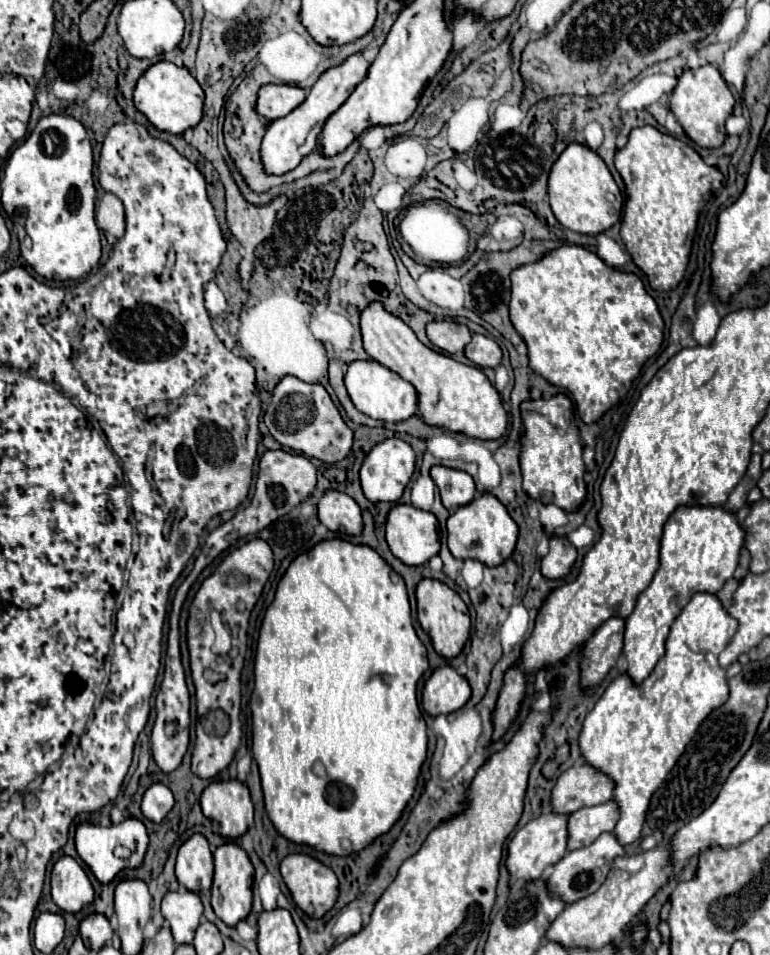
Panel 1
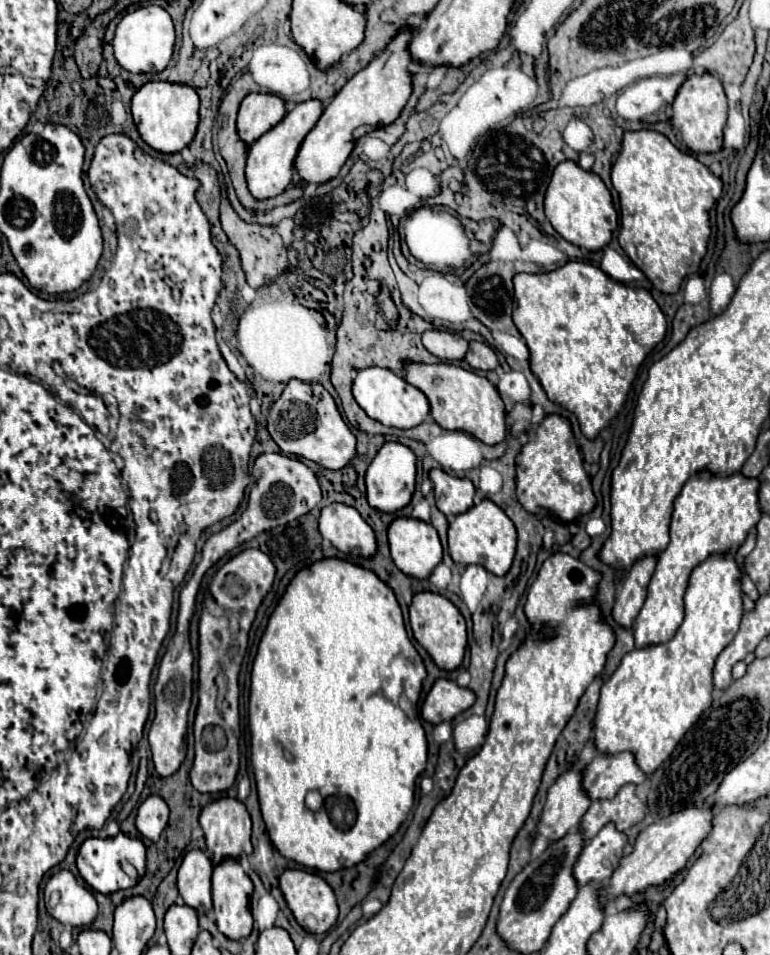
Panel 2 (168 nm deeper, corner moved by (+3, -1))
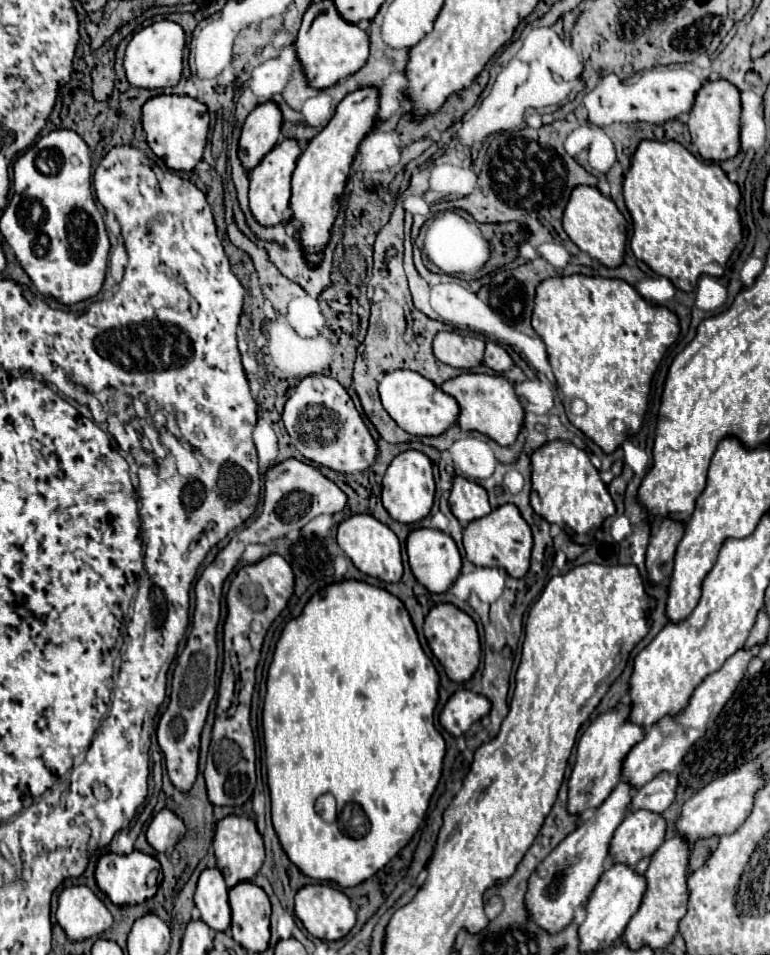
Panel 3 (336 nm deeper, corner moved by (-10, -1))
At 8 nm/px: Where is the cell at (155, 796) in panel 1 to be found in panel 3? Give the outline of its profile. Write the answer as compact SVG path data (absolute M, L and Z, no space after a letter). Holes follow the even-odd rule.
M161 809L147 827L147 841L157 853L165 853L169 847L175 847L183 835L185 823L169 809Z

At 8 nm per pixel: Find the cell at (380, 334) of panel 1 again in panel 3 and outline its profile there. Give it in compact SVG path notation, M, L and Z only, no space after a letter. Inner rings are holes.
M461 373L459 377L445 381L441 385L445 393L457 399L461 413L459 413L459 425L463 431L479 431L499 445L513 445L519 429L525 419L525 409L519 403L519 397L515 395L513 385L501 377L501 375L481 375L481 373Z

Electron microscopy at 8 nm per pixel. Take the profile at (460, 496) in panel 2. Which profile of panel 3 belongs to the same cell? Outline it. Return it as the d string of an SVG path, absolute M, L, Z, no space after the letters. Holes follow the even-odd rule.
M455 477L449 507L461 523L469 523L491 513L487 491L481 485L467 481L465 477Z

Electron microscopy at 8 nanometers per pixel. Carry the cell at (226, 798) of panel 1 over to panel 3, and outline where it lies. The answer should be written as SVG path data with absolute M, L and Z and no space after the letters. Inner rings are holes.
M229 815L217 823L217 833L213 839L213 851L217 857L217 869L223 873L227 887L235 887L243 881L253 881L265 861L263 839L251 819L239 819Z

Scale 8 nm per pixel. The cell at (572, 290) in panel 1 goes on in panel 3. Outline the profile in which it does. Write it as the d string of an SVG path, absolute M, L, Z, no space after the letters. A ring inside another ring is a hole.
M585 275L553 277L537 287L533 329L547 345L549 363L553 367L563 405L567 409L567 417L577 429L581 429L593 443L597 443L603 453L613 453L623 445L627 437L639 433L649 401L653 373L657 371L667 347L675 343L679 335L677 317L667 307L651 305L639 297L639 293L635 293L635 287L621 279ZM577 397L587 403L583 417L575 417L569 409L571 401Z

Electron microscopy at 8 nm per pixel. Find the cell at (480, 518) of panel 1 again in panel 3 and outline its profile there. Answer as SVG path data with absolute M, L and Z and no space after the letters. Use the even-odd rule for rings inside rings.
M511 503L491 511L487 517L475 519L469 523L469 527L463 531L463 547L467 553L467 559L477 567L501 567L511 577L523 577L529 569L531 559L531 547L533 537L531 529L521 517L519 509Z

